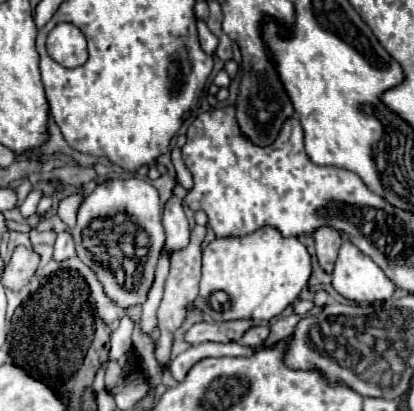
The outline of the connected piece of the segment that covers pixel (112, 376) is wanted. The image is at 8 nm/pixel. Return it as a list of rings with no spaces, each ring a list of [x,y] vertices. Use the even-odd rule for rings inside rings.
[[[116,361],[108,363],[105,373],[105,385],[107,388],[112,389],[121,376],[122,370]]]

